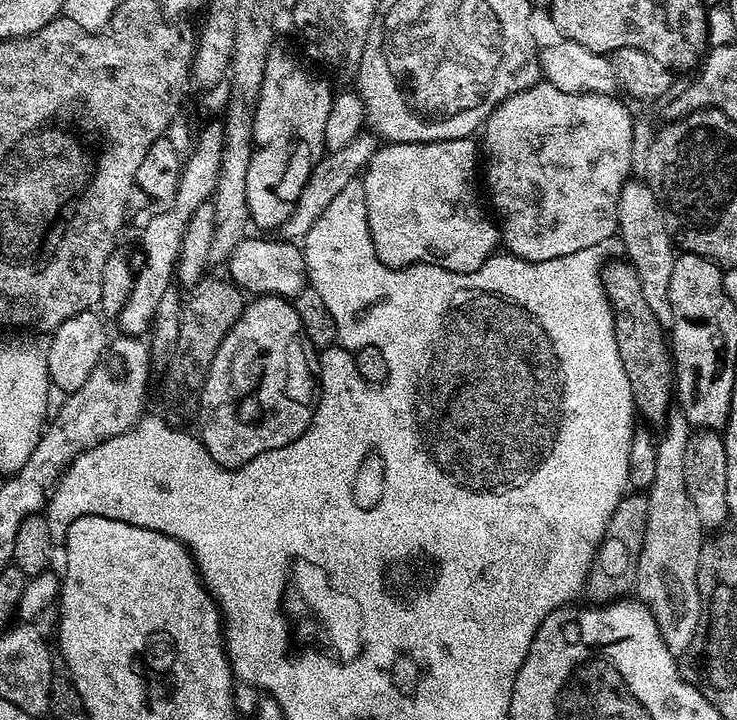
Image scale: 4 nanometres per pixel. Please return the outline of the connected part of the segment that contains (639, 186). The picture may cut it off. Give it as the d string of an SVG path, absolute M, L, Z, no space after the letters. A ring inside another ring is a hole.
M634 178L625 181L616 207L616 220L618 236L619 239L622 238L626 252L625 259L638 275L646 306L649 306L661 327L670 328L673 324L673 314L671 313L669 290L671 271L674 270L676 261L676 248L666 233L666 224L662 221L657 200L647 183L638 182Z

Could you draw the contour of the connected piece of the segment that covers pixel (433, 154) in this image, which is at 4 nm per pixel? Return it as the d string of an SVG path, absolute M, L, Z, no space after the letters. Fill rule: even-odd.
M475 139L413 144L388 142L377 147L363 170L362 183L370 238L380 261L391 268L433 264L455 273L478 272L497 251L501 239L499 227L489 213L489 217L484 213L476 197L476 180L478 184L478 144Z

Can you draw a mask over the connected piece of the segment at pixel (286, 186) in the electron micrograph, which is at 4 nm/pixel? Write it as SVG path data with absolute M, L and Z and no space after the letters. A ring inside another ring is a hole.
M273 46L268 51L260 94L256 98L252 114L252 153L250 170L246 170L246 198L250 220L255 227L257 224L260 228L279 229L292 212L302 190L308 185L310 170L316 165L318 153L324 143L326 118L330 114L333 99L334 92L328 89L327 82L319 80L302 61L295 60L286 49Z

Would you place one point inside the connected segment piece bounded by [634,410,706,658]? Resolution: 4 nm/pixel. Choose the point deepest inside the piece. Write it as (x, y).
(667, 581)

